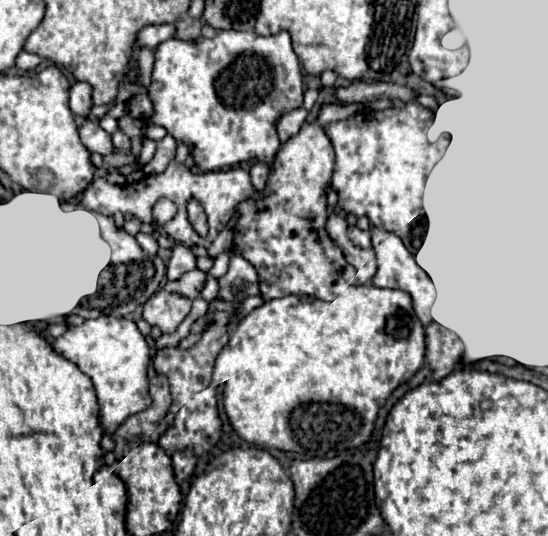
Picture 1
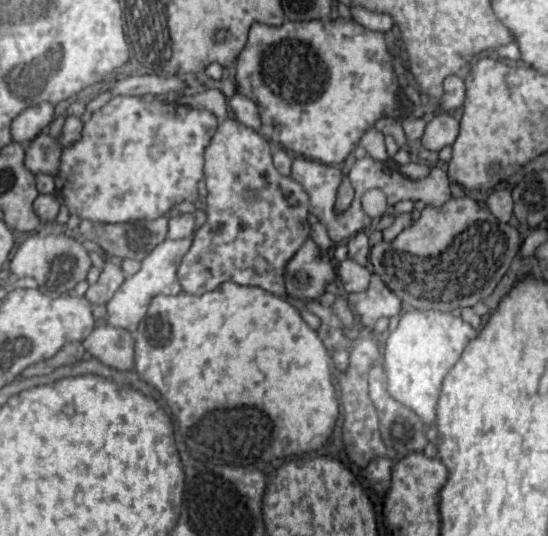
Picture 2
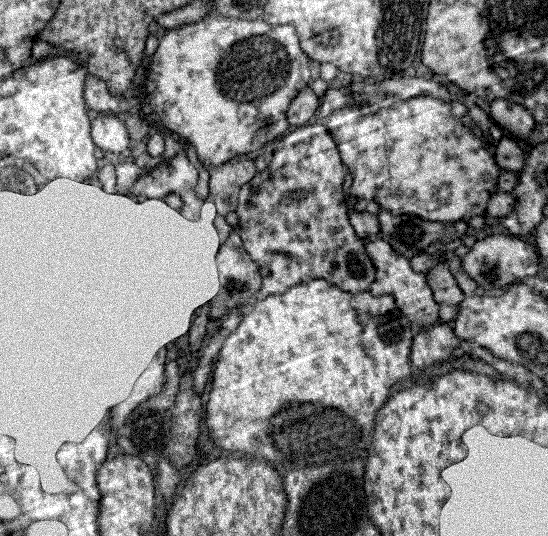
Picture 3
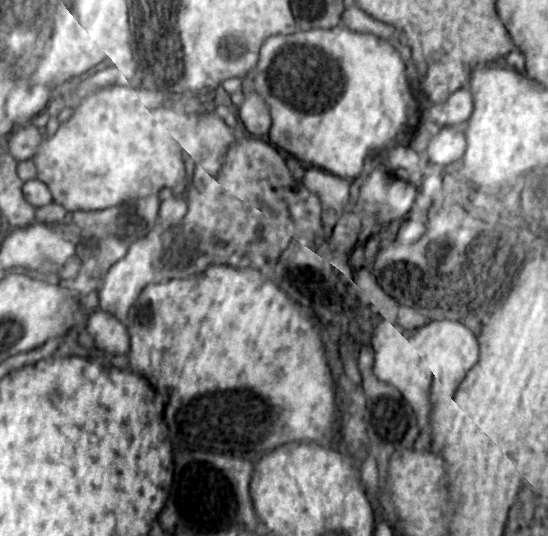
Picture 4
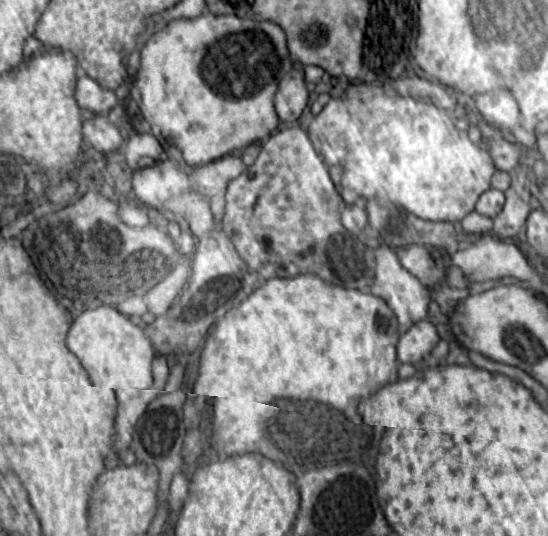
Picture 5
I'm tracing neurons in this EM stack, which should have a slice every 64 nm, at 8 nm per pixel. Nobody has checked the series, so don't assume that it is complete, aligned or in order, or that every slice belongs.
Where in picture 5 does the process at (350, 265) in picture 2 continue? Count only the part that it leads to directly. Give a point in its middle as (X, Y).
(159, 300)

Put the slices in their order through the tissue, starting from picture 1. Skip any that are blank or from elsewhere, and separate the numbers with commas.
1, 2, 3, 4, 5

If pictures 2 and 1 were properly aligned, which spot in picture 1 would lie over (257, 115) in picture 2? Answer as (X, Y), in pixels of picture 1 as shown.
(280, 123)

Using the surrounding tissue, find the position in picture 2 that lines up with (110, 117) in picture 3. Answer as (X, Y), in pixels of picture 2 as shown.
(437, 117)

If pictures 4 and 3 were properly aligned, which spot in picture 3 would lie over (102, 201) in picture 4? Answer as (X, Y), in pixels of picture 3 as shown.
(435, 212)

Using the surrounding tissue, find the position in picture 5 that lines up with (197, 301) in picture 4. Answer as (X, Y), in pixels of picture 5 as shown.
(329, 311)

